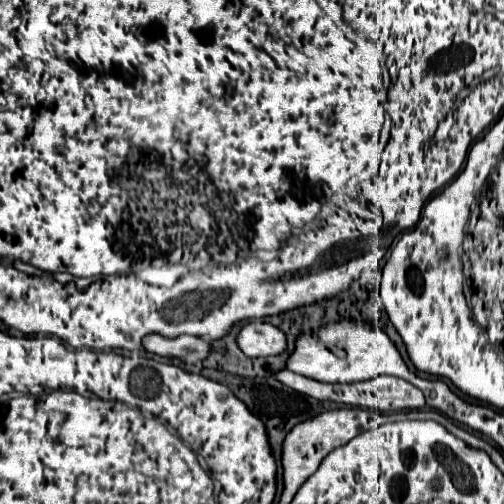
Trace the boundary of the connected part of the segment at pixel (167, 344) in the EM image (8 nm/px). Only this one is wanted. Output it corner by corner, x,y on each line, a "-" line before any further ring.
147,334
143,338
143,348
147,352
159,354
159,356
167,356
167,358
179,358
183,362
201,362
207,352
209,352
209,344
197,336
175,336
175,338
165,338
159,334

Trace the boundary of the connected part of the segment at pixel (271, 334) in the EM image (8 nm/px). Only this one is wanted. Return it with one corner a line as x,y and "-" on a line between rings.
253,320
239,330
237,346
245,356
259,358
259,356
281,354
287,344
285,344
285,334
277,326

